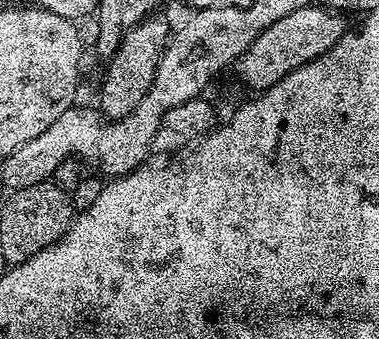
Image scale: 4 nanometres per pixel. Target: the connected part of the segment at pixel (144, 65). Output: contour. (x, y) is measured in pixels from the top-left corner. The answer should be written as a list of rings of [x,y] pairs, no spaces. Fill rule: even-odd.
[[[151,16],[145,22],[137,22],[125,31],[122,43],[102,78],[102,91],[98,94],[97,109],[107,118],[123,118],[128,116],[148,96],[148,88],[152,88],[152,80],[158,71],[158,59],[165,50],[172,34],[172,26],[162,19],[162,16]]]

